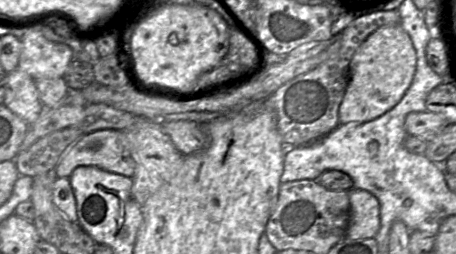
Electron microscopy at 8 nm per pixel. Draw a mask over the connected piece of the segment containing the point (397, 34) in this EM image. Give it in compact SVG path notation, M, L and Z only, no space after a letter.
M400 24L381 26L372 32L350 61L348 83L339 107L339 123L368 122L397 105L413 80L416 61L411 38Z

